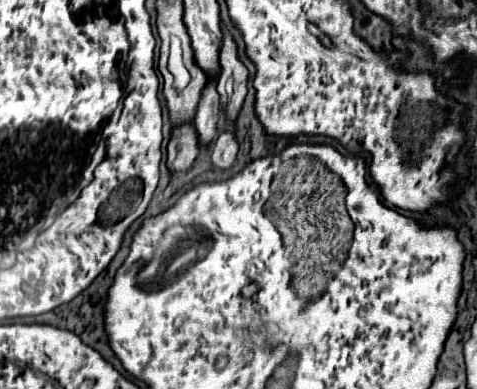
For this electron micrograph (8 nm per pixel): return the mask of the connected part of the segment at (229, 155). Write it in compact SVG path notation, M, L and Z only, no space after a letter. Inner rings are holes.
M223 129L219 133L219 137L215 139L213 143L213 163L221 169L229 169L233 163L235 163L235 157L237 157L237 149L239 149L239 143L237 143L237 137L231 129Z

